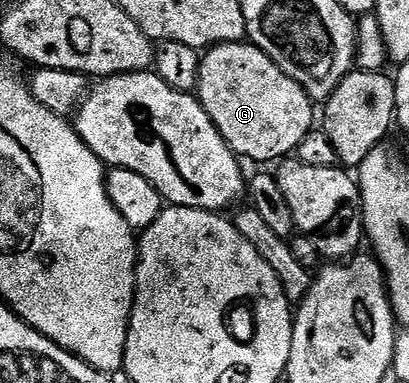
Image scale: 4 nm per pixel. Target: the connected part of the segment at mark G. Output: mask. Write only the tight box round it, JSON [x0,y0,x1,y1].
[195,41,315,162]

